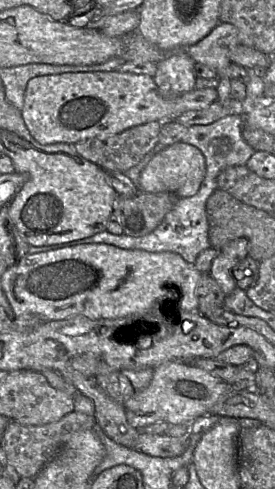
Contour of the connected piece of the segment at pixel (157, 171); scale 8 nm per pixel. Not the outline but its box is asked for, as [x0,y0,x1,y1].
[139,142,206,199]

